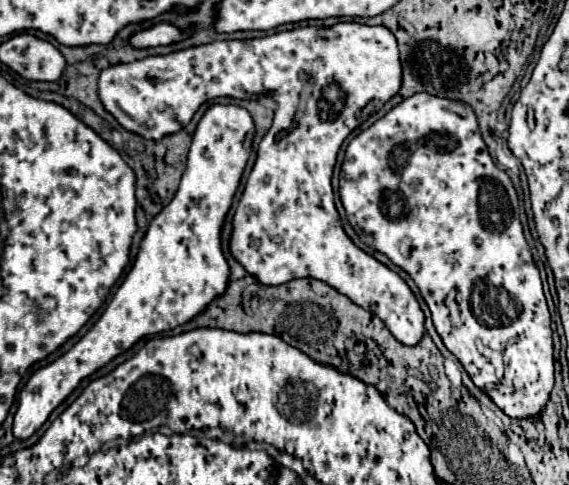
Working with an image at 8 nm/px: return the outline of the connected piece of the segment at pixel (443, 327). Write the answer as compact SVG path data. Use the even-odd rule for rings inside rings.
M427 92L415 94L407 100L403 100L401 104L397 104L393 110L389 110L383 118L379 118L373 126L369 126L367 130L361 130L347 146L345 152L345 160L341 166L341 178L339 178L339 194L341 194L341 202L343 208L347 212L347 220L351 226L359 226L369 238L371 238L371 246L375 250L379 250L381 254L385 254L395 266L399 266L401 270L405 270L411 280L417 284L423 300L427 302L431 314L433 314L433 324L437 328L437 334L441 336L445 348L455 354L455 358L463 364L463 368L467 370L467 374L471 376L473 384L477 388L481 388L509 418L533 418L533 416L541 416L543 408L549 402L549 392L553 390L553 340L551 340L551 318L549 318L549 310L547 310L547 302L541 290L541 278L539 278L539 270L533 262L531 250L525 242L523 236L523 228L519 222L519 200L517 200L517 192L513 188L511 178L499 170L493 162L493 158L489 156L489 150L481 138L479 132L479 124L475 118L475 112L469 104L465 102L457 102L457 100L449 100L449 98L437 98L431 96ZM451 288L457 290L467 290L467 296L461 292L457 292L457 304L461 308L461 326L453 326L453 322L449 320L449 306L445 304L445 298L449 294Z

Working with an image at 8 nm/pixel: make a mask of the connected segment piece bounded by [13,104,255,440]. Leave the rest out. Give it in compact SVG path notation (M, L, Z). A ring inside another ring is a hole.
M213 104L197 124L187 166L173 200L151 220L137 258L115 292L113 300L91 330L61 358L31 374L19 392L13 434L29 438L49 414L79 386L79 382L115 356L129 350L137 340L169 332L197 316L219 294L229 278L229 266L221 252L221 226L233 202L241 174L251 154L255 126L251 114L239 106Z

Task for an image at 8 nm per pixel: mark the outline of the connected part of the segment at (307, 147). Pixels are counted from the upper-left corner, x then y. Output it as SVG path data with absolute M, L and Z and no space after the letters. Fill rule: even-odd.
M339 22L335 26L329 28L313 28L313 26L303 26L303 28L295 28L295 30L283 30L271 36L263 36L263 38L255 38L255 40L223 40L223 42L211 42L211 44L203 44L203 46L193 46L193 48L185 48L185 50L177 50L165 56L147 56L143 60L135 60L131 64L117 64L117 66L109 66L101 72L99 76L99 100L103 102L105 110L127 130L133 132L145 140L161 140L169 134L178 132L187 126L193 118L193 114L199 110L199 106L207 100L213 98L221 98L221 96L229 96L229 98L241 98L241 100L251 100L251 98L259 98L259 96L269 96L273 98L273 102L277 104L275 108L275 116L273 116L273 124L269 128L269 132L263 136L259 150L257 150L257 160L255 166L247 178L243 196L239 200L239 206L235 210L233 216L233 230L229 236L229 252L231 256L245 268L247 274L253 274L253 278L257 278L257 282L265 284L265 286L279 286L285 282L291 282L295 278L317 278L321 282L327 282L329 286L333 286L335 290L339 290L341 294L345 294L347 298L351 298L357 306L377 314L383 324L389 328L389 332L405 346L415 346L423 334L425 334L425 318L423 318L423 310L419 308L417 298L413 296L411 288L405 284L405 280L395 274L393 270L389 270L385 264L377 262L373 256L365 254L361 248L357 248L351 238L345 234L341 220L339 220L339 212L335 208L333 202L333 188L331 188L331 176L333 176L333 168L335 168L335 158L337 152L343 144L343 140L355 130L359 128L365 118L369 118L375 108L379 108L379 104L389 102L401 88L401 62L399 62L399 52L397 52L397 40L393 38L393 32L387 26L367 26L367 24L359 24L359 22ZM305 68L309 72L307 80L297 78L297 72Z

